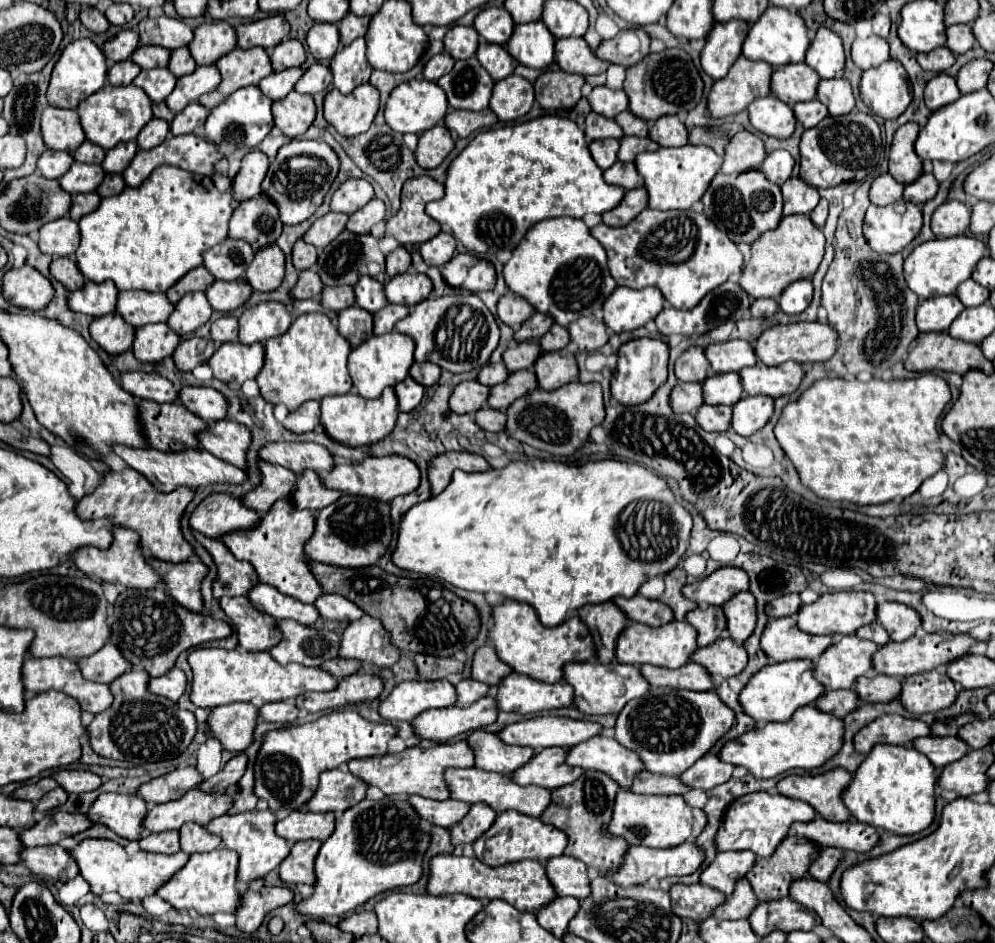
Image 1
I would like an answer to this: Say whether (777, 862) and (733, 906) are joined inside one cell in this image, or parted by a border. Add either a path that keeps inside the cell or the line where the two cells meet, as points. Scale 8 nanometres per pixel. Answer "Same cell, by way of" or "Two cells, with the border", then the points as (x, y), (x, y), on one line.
Two cells, with the border (745, 878), (750, 882), (750, 885), (752, 886), (752, 889), (754, 890), (754, 893), (756, 894), (756, 897), (758, 898), (759, 902)

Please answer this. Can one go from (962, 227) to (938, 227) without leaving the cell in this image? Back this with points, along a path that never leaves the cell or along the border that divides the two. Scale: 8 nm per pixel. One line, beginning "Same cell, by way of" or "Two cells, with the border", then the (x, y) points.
Same cell, by way of (948, 225)

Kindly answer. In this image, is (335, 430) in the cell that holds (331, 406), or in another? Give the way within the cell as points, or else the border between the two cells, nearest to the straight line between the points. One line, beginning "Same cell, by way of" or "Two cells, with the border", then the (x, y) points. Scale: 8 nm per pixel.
Same cell, by way of (327, 418)

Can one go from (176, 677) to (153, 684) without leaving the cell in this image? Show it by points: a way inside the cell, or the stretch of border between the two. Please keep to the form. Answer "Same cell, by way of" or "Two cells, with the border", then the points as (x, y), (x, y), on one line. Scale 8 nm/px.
Same cell, by way of (171, 684)

